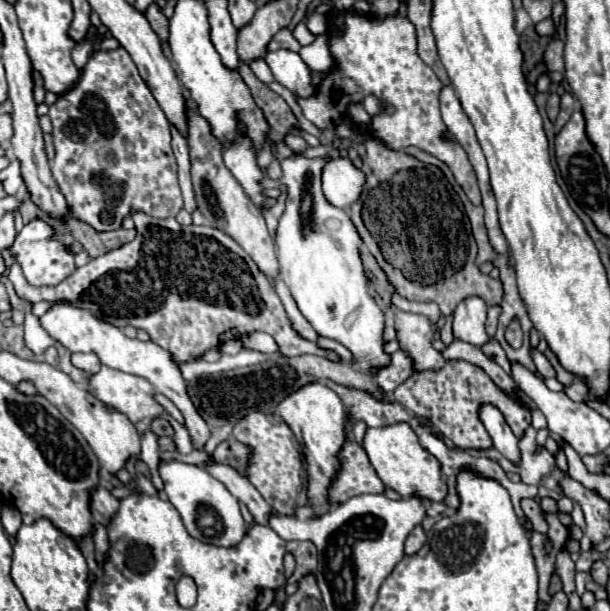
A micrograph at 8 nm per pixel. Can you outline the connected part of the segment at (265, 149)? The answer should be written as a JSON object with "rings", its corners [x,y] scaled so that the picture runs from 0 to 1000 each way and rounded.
{"rings":[[[393,101],[390,108],[390,121],[397,124],[400,137],[410,144],[413,151],[413,160],[416,167],[423,170],[423,177],[433,183],[433,193],[443,206],[439,219],[436,219],[436,229],[430,236],[430,245],[423,249],[423,272],[430,278],[436,278],[436,272],[443,268],[446,262],[446,239],[452,232],[462,232],[466,219],[475,216],[475,209],[485,206],[485,193],[482,187],[475,183],[472,170],[456,157],[449,154],[433,134],[426,134],[416,118],[410,115],[410,108],[403,101]]]}

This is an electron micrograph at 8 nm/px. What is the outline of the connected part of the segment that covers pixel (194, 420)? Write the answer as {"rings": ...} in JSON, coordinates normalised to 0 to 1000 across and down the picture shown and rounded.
{"rings":[[[108,498],[85,501],[66,520],[66,534],[115,576],[154,576],[157,583],[164,583],[167,596],[200,606],[207,612],[223,612],[223,615],[239,619],[259,642],[266,642],[272,651],[279,651],[285,658],[285,664],[298,674],[302,694],[311,707],[318,733],[321,736],[334,733],[334,727],[344,717],[341,694],[331,687],[331,681],[321,674],[318,661],[311,658],[311,651],[305,645],[305,625],[295,615],[292,596],[285,596],[279,589],[279,579],[272,573],[266,573],[252,560],[230,560],[223,553],[207,553],[197,537],[187,537],[184,530],[174,530],[170,524],[154,524],[154,517],[148,517],[148,511],[134,511],[131,504],[115,504]]]}

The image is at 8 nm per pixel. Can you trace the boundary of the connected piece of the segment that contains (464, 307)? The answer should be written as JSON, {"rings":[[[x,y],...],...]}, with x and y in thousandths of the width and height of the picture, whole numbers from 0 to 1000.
{"rings":[[[770,484],[751,498],[744,511],[744,550],[751,556],[793,566],[807,553],[793,540],[800,498],[787,484]]]}

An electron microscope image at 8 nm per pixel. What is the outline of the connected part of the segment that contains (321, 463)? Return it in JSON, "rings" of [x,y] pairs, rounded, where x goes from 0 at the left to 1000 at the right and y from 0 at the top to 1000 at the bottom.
{"rings":[[[508,625],[495,632],[492,638],[479,642],[456,661],[456,678],[462,687],[479,700],[485,710],[495,740],[505,756],[505,815],[508,828],[518,835],[518,841],[528,841],[541,835],[541,822],[534,818],[534,795],[541,792],[544,779],[554,769],[554,740],[564,727],[564,694],[567,694],[567,674],[564,658],[557,648],[538,635],[531,625]]]}

